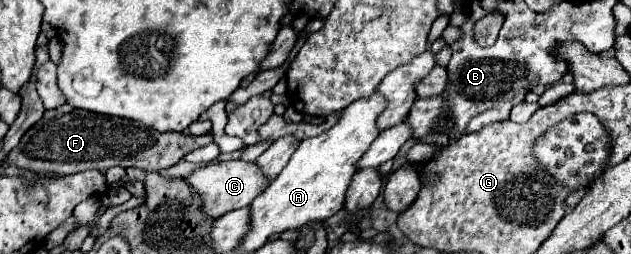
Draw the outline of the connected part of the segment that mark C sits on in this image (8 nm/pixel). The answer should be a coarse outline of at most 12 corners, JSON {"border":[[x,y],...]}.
{"border":[[250,161],[206,165],[188,177],[204,211],[250,205],[270,179]]}

